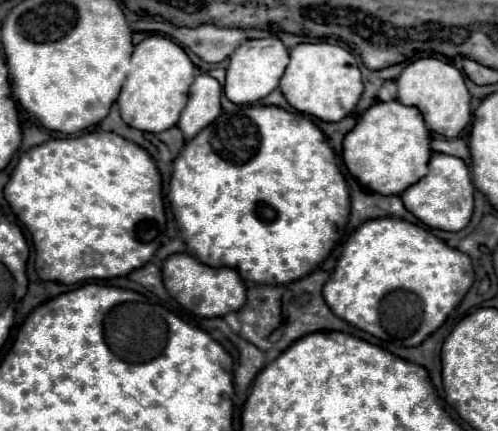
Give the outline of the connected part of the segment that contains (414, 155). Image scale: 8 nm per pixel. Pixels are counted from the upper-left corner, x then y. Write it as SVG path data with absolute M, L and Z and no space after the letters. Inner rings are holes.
M399 100L375 102L343 138L343 160L347 170L371 192L403 194L427 170L431 156L429 138L429 130L417 108L399 104Z

